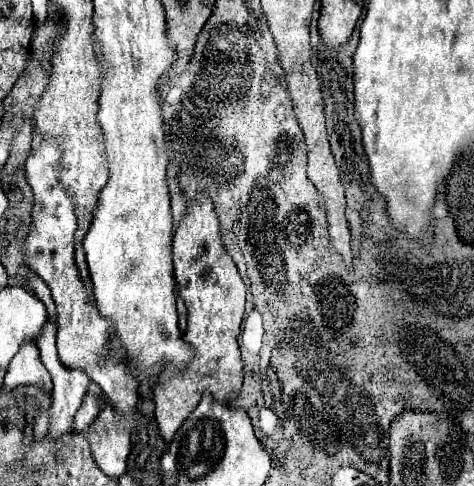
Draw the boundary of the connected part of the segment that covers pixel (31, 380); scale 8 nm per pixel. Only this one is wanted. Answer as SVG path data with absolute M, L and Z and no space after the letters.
M24 344L24 348L20 348L20 352L12 358L12 364L4 376L4 386L8 390L14 390L22 384L36 384L48 392L52 390L52 380L40 360L36 344Z

